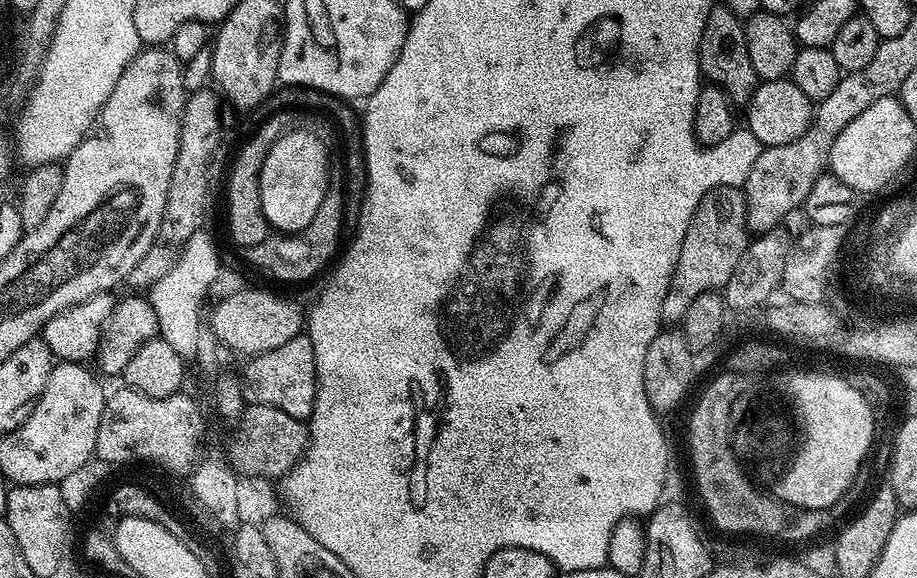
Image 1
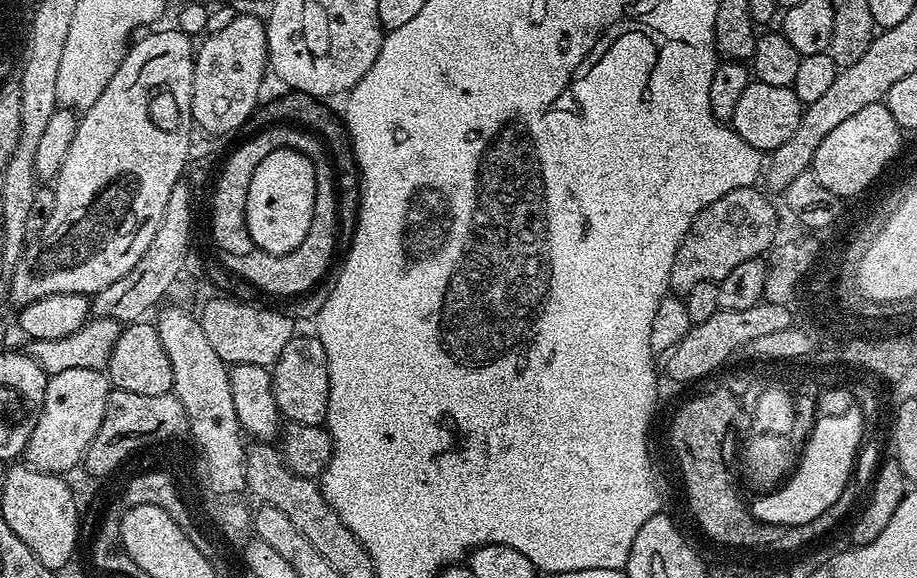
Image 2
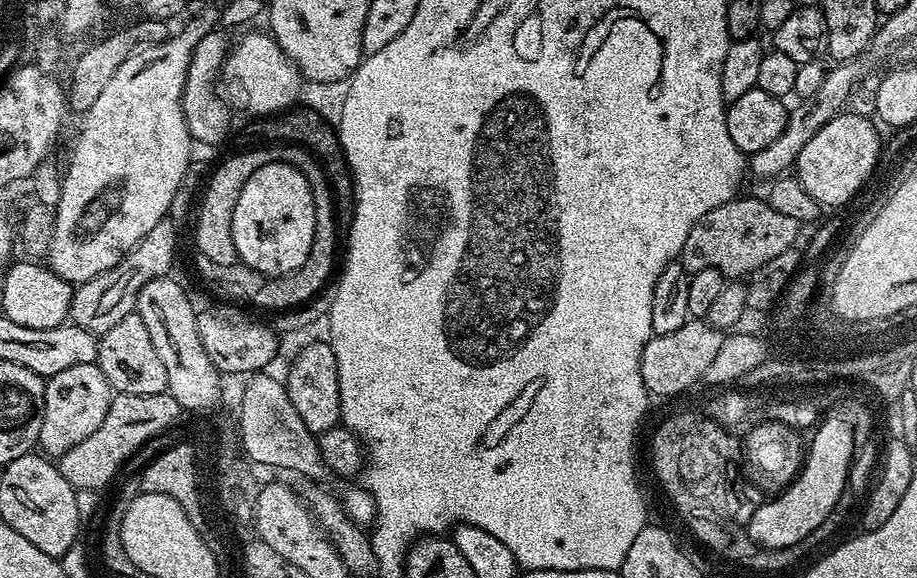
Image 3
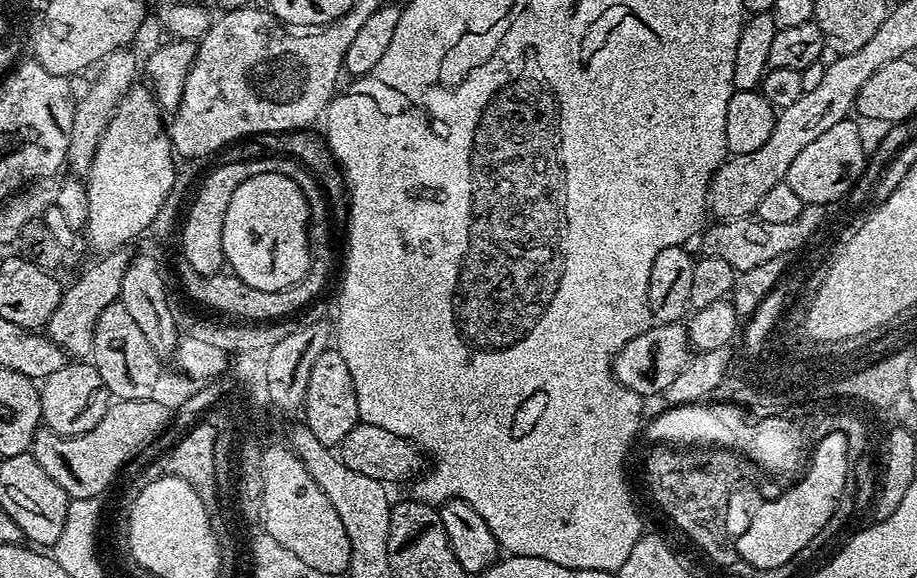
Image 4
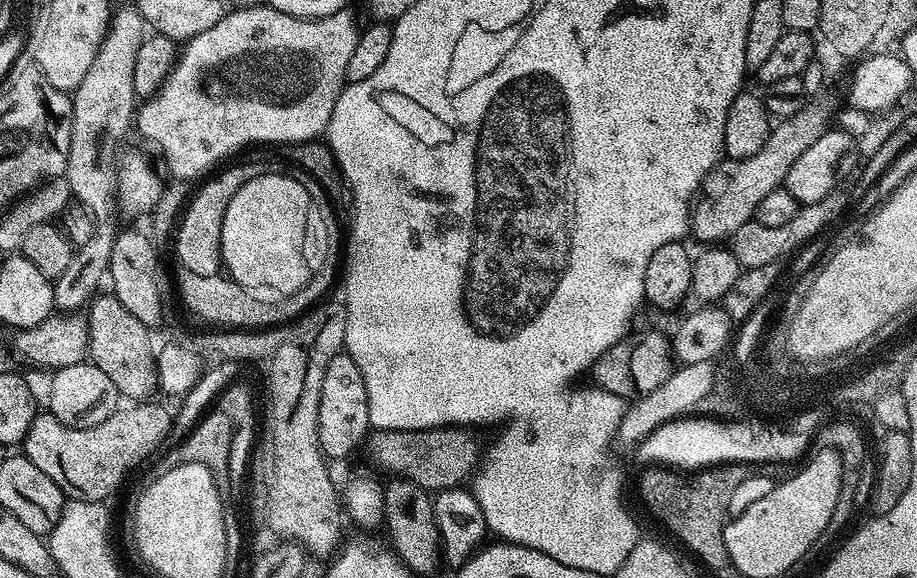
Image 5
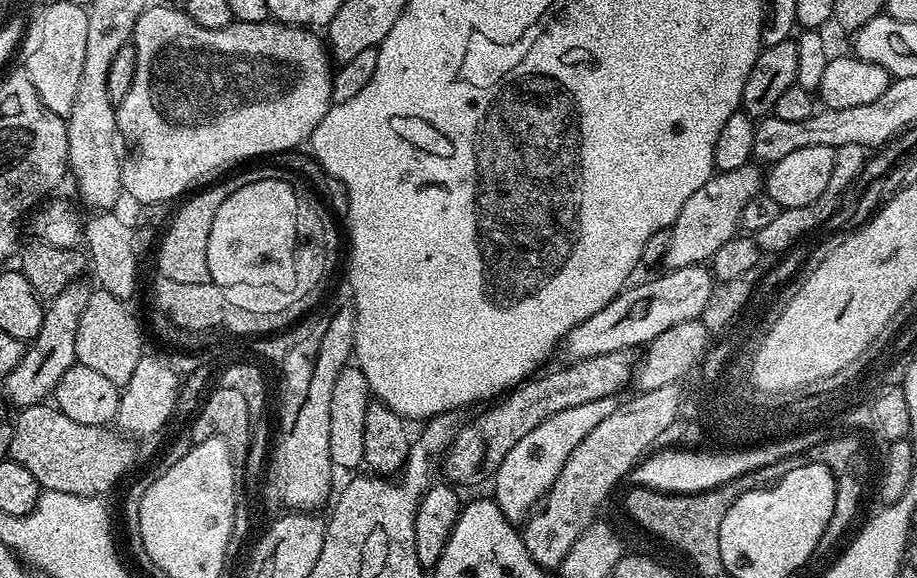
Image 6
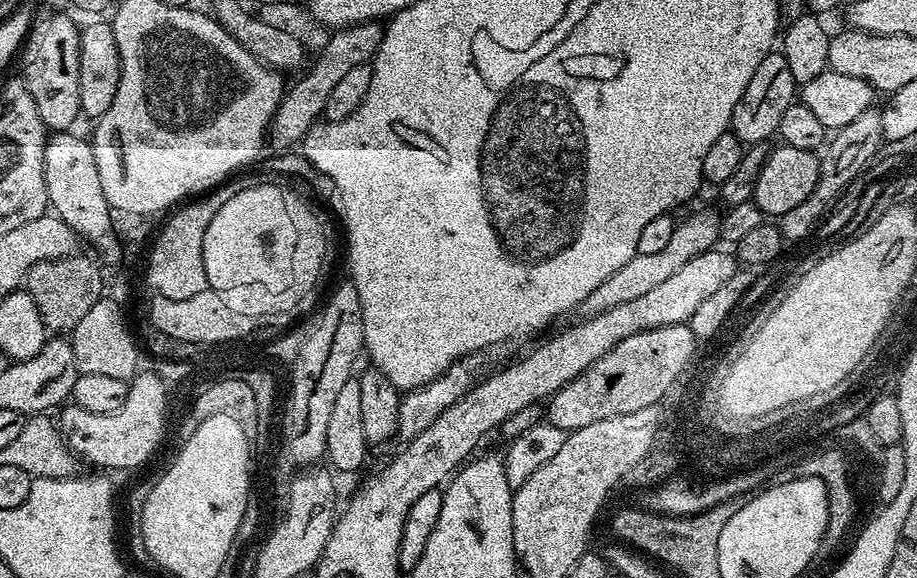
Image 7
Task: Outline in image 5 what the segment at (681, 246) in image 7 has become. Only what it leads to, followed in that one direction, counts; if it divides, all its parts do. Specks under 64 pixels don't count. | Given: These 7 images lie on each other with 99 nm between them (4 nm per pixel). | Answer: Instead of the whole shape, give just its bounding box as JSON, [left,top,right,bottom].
[690,103,830,246]

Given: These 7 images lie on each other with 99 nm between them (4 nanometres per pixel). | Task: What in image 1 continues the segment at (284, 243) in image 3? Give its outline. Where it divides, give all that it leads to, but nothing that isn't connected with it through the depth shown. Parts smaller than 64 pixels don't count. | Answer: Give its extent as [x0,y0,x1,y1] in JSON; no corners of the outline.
[260,130,329,234]

